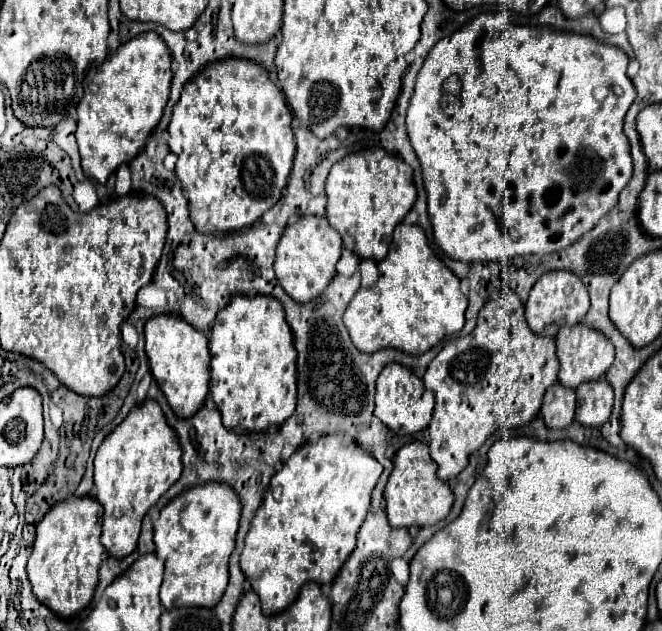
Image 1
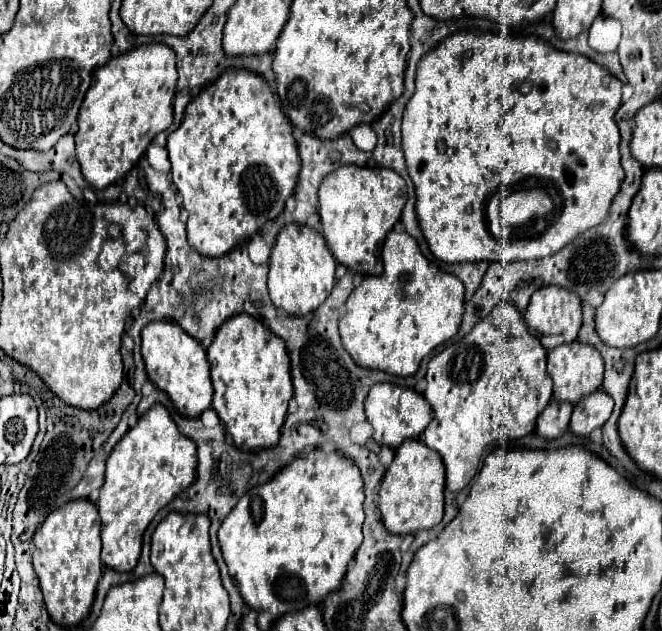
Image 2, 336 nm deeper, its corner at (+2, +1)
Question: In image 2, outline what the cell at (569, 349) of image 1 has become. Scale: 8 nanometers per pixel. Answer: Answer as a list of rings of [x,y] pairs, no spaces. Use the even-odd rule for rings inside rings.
[[[572,341],[572,343],[558,345],[548,353],[548,375],[554,381],[554,395],[552,395],[554,401],[566,401],[566,403],[576,405],[576,401],[600,389],[602,375],[604,375],[604,361],[600,353],[592,349],[592,345]]]

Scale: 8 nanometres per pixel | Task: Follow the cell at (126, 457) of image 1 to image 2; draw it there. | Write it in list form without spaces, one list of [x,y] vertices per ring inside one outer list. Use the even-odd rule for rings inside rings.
[[[152,405],[116,445],[106,461],[106,481],[96,501],[102,519],[102,561],[114,571],[132,571],[142,551],[142,535],[154,515],[196,479],[196,443],[184,437],[162,405]]]

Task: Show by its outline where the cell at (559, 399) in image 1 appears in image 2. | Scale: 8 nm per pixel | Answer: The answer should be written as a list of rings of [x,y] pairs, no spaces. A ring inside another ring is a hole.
[[[550,401],[548,407],[542,411],[542,415],[538,417],[536,423],[536,435],[544,437],[544,439],[556,439],[560,437],[570,423],[570,415],[572,415],[572,405],[570,403],[560,403],[560,401]]]

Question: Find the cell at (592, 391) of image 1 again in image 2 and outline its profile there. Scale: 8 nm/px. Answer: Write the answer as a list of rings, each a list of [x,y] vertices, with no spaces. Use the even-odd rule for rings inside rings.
[[[598,389],[596,393],[584,397],[574,405],[574,413],[568,429],[574,435],[588,437],[594,429],[602,427],[608,421],[608,417],[612,415],[612,409],[614,409],[612,397],[608,397],[608,393]]]

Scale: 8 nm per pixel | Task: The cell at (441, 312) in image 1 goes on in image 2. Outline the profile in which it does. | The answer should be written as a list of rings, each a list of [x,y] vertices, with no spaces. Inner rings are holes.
[[[390,231],[382,249],[384,273],[378,277],[364,277],[360,287],[348,297],[344,315],[340,319],[340,335],[344,349],[354,357],[360,367],[388,371],[398,377],[410,377],[418,371],[420,361],[438,345],[446,343],[458,333],[464,315],[464,285],[454,275],[444,275],[430,263],[414,237],[406,231]]]

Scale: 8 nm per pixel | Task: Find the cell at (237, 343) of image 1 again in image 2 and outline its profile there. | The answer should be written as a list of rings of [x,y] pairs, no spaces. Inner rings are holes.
[[[248,315],[230,317],[208,347],[210,373],[214,383],[212,409],[218,413],[226,431],[240,451],[274,447],[286,419],[288,401],[294,393],[290,379],[290,357],[284,341],[268,325]]]

